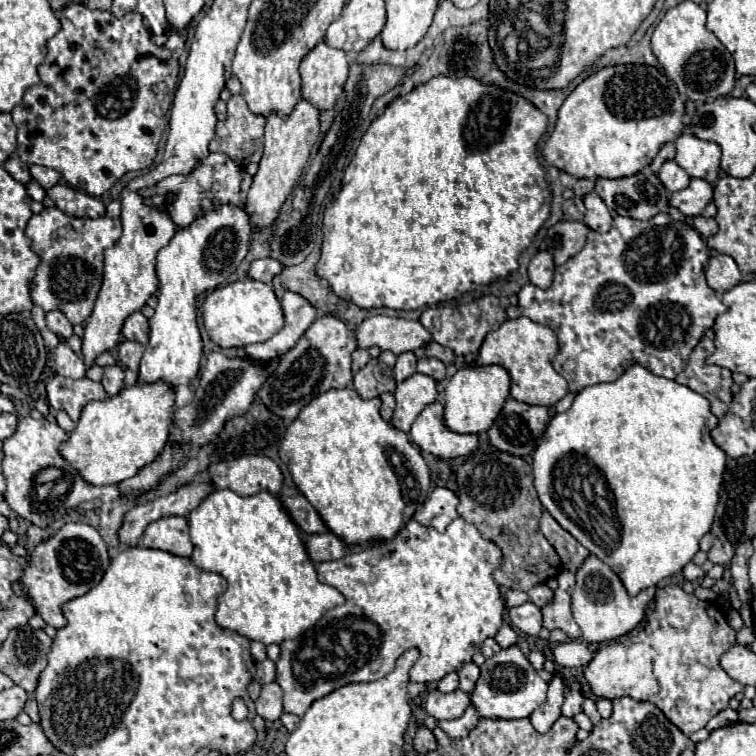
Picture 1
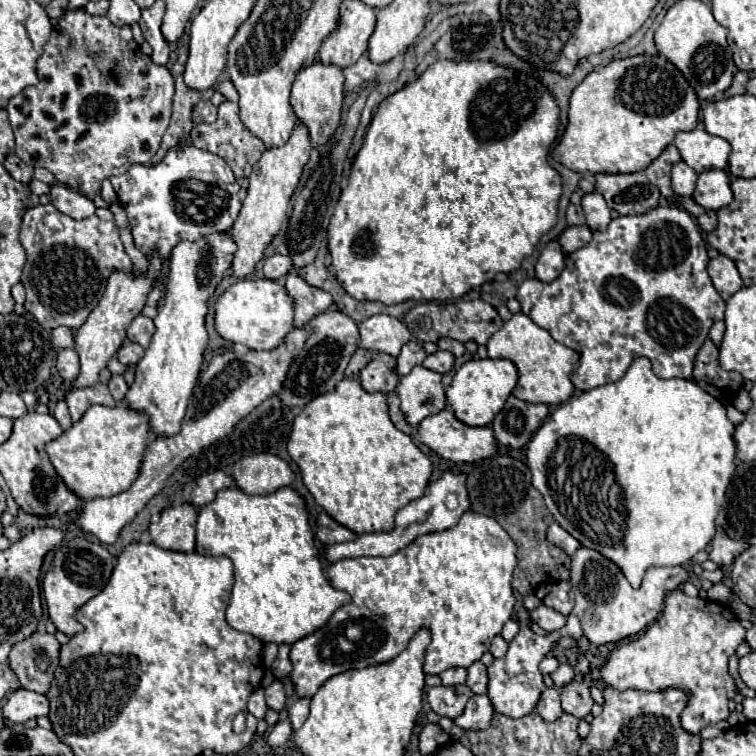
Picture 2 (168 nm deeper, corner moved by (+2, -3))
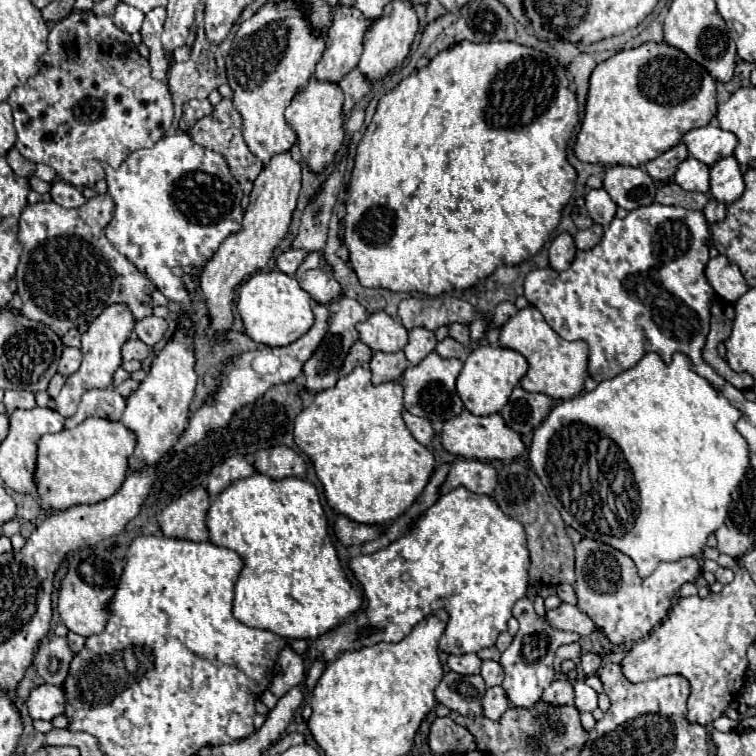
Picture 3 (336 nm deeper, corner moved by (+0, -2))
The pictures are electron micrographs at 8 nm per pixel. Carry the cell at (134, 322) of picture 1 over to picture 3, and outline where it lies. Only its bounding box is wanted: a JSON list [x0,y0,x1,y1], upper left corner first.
[135,315,167,347]

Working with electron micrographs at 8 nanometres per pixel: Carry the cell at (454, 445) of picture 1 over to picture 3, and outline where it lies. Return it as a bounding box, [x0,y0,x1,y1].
[441,409,525,461]

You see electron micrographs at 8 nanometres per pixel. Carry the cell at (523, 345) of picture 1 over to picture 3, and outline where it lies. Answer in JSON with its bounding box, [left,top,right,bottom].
[499,305,587,401]

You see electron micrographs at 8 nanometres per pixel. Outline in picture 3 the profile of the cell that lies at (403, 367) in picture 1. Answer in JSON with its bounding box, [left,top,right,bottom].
[403,329,437,365]

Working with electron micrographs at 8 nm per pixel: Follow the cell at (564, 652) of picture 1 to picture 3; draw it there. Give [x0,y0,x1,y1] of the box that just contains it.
[581,653,601,675]

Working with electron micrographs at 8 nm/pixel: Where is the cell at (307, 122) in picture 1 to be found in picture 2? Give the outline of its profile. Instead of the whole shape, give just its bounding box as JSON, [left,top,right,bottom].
[231,124,311,278]

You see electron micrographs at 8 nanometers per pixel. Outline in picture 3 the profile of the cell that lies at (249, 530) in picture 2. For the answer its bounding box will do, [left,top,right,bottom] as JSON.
[207,475,363,641]

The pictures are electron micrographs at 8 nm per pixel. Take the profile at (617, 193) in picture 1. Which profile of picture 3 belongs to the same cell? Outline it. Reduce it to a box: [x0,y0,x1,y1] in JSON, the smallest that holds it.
[603,165,657,211]

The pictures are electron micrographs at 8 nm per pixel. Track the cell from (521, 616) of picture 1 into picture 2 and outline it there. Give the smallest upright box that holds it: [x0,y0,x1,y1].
[529,606,567,632]

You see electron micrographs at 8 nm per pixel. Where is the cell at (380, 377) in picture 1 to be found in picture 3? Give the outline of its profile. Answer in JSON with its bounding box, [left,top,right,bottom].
[369,351,409,385]

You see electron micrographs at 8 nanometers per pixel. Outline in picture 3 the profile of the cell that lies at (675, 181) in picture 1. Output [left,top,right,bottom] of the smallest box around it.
[673,157,709,193]

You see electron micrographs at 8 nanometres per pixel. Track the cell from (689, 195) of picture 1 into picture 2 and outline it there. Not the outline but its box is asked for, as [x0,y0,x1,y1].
[693,170,733,210]

